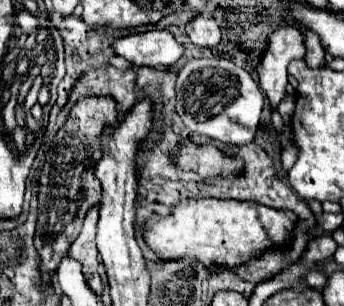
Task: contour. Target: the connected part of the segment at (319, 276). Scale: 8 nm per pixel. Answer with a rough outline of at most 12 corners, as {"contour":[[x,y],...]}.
{"contour":[[322,269],[308,273],[306,285],[324,287],[328,273]]}

